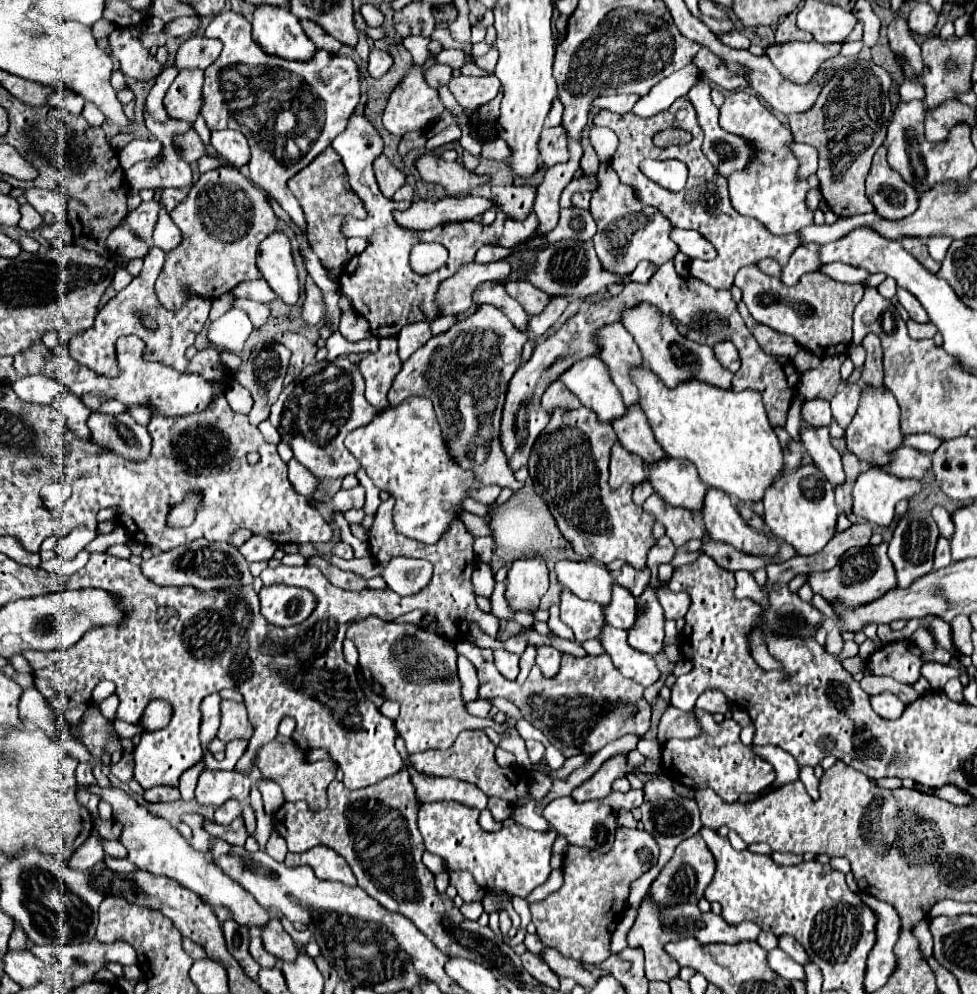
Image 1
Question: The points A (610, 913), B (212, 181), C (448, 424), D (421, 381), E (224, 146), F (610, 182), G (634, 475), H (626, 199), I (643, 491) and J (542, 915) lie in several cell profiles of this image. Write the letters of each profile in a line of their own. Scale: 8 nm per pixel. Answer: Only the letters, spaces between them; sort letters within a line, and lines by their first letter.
A J
B
C D
E
F H
G
I

